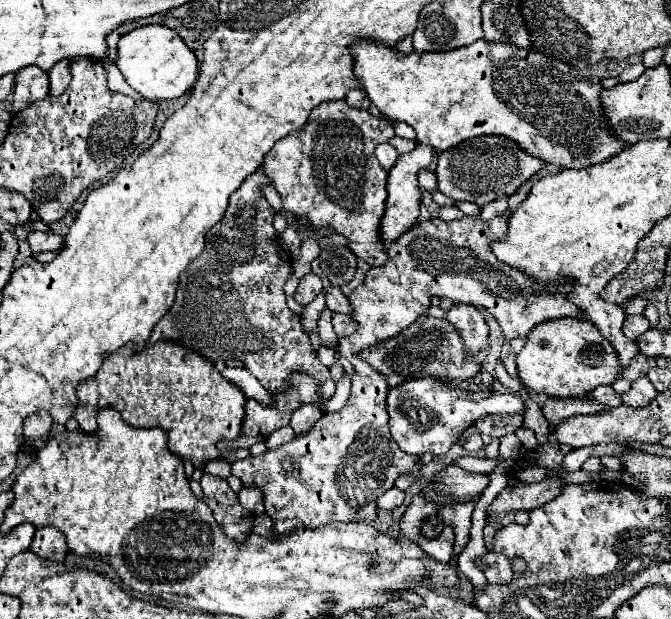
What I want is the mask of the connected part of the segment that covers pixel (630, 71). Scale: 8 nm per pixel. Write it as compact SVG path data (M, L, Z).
M641 62L627 66L627 68L625 68L625 72L621 72L619 82L631 82L631 80L635 80L635 78L637 78L637 76L639 76L643 70L645 70L645 66L643 66Z

